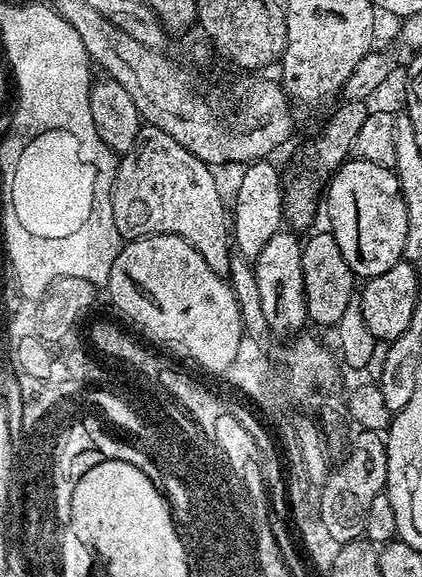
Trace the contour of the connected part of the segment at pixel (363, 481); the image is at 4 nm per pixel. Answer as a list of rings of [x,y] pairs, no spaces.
[[[370,432],[359,438],[355,452],[340,473],[331,478],[324,492],[323,518],[331,535],[339,540],[360,539],[364,535],[367,511],[373,498],[385,492],[387,486],[387,442],[380,433]]]

